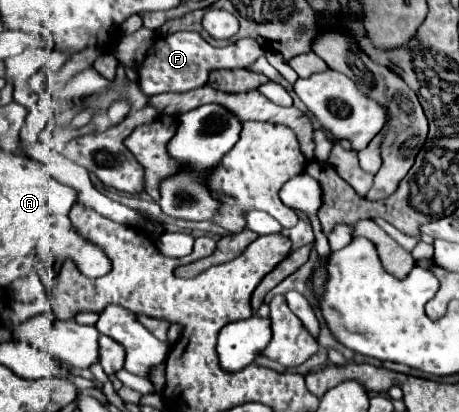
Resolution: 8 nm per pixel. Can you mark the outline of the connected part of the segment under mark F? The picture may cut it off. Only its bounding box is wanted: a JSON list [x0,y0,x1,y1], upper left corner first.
[139,32,265,94]

